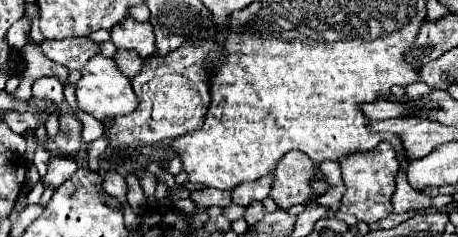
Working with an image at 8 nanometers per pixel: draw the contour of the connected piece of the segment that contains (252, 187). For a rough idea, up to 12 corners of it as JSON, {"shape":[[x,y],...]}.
{"shape":[[272,175],[240,183],[232,203],[250,207],[264,201],[272,187]]}

